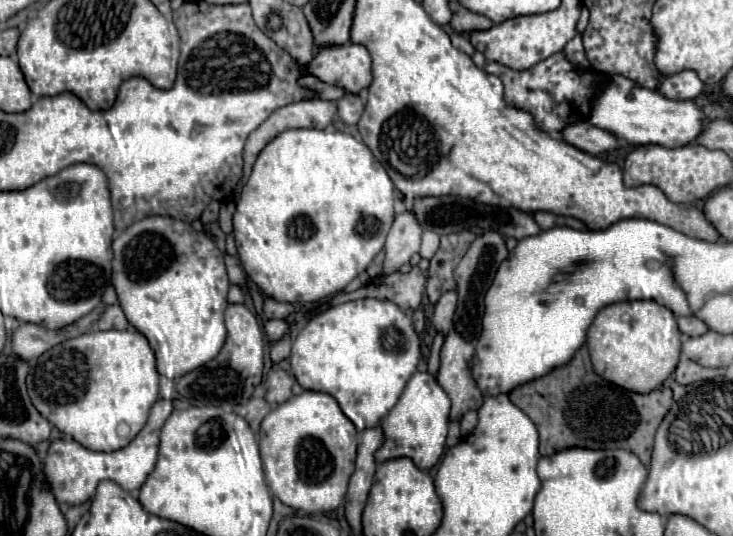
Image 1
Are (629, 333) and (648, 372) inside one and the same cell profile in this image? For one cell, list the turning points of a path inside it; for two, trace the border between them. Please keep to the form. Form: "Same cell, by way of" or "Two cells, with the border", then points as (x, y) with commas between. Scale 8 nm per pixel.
Same cell, by way of (631, 355)

